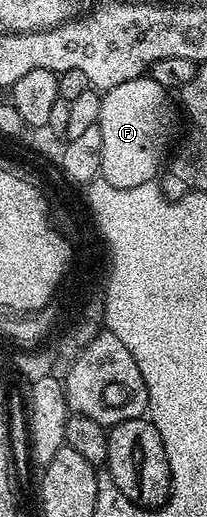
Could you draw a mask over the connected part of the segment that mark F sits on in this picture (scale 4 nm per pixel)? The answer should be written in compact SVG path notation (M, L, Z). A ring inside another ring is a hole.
M147 75L137 77L133 81L124 81L121 85L117 85L116 87L108 87L102 92L101 113L99 114L97 124L101 129L101 169L99 170L99 174L105 181L109 181L109 185L113 185L117 189L133 189L137 185L145 185L156 178L155 174L158 173L159 166L161 166L162 163L164 166L165 160L172 150L171 138L175 135L175 107L177 111L177 103L176 100L175 103L171 100L171 95L172 92L168 90L168 88L157 85L157 81L153 81Z

